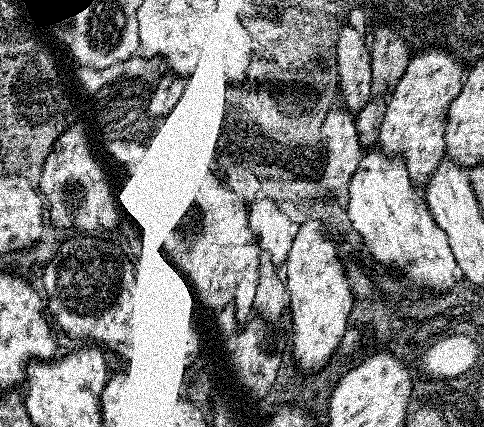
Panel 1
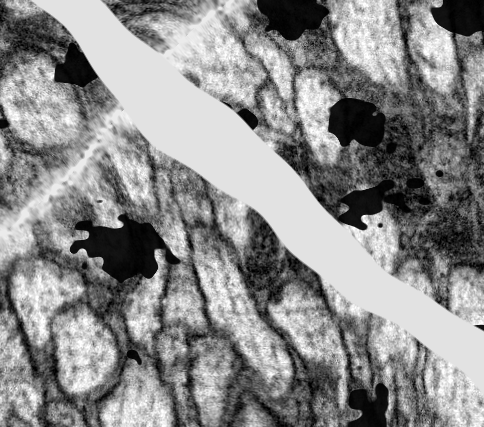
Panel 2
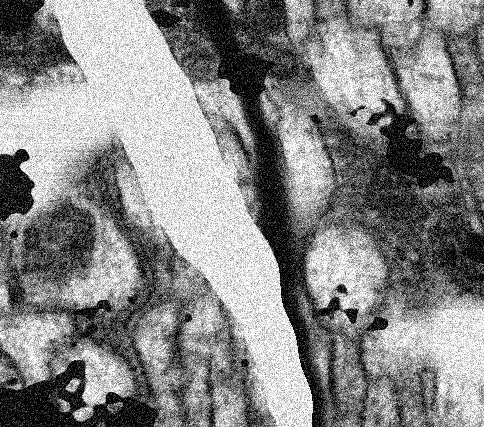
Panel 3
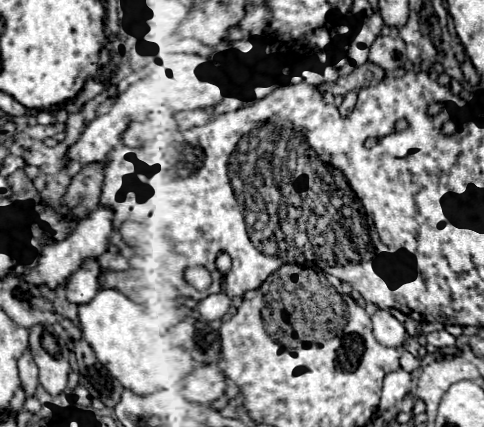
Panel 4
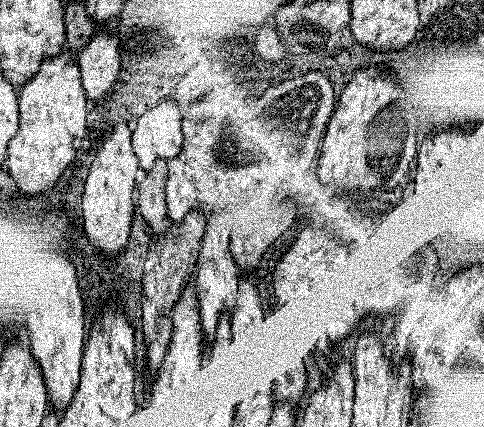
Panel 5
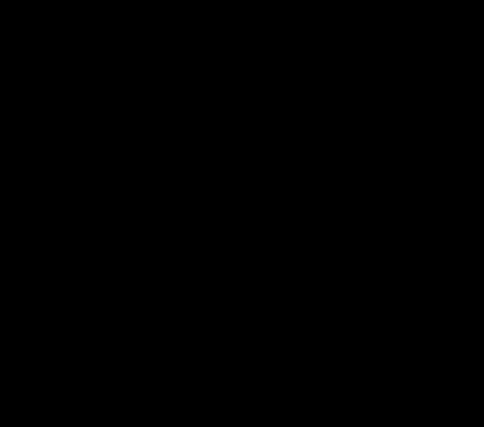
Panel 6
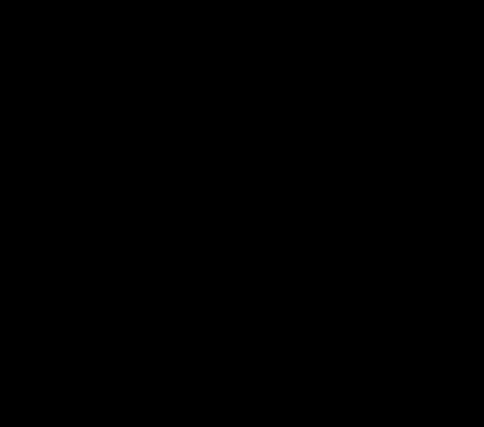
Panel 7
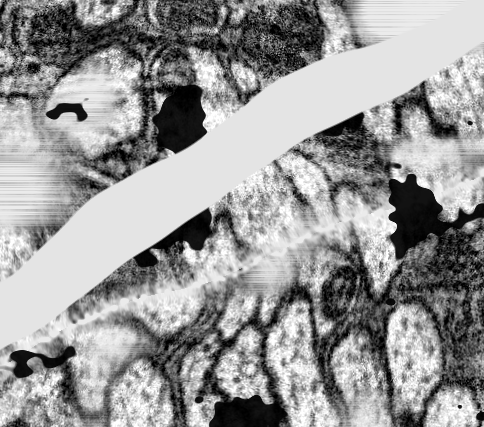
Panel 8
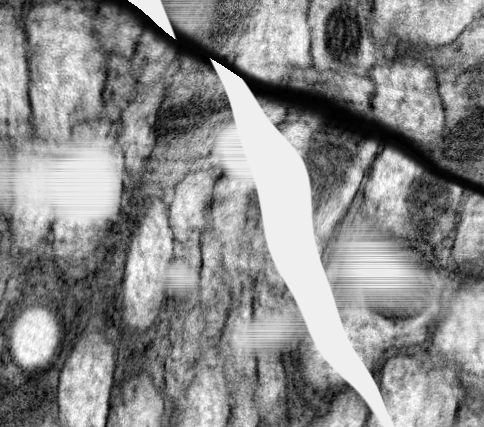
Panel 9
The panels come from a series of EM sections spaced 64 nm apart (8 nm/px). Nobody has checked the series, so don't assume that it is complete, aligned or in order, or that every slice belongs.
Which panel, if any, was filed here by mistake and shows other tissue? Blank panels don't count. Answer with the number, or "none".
4

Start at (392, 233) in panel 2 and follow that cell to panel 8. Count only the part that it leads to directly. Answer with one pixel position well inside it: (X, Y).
(412, 348)

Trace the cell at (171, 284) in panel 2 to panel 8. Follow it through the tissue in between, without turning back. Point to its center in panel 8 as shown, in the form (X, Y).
(240, 378)

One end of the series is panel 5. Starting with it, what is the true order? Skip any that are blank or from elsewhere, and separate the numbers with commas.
5, 9, 1, 8, 3, 2

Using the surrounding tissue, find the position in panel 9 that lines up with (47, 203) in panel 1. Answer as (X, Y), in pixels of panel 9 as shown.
(452, 209)

